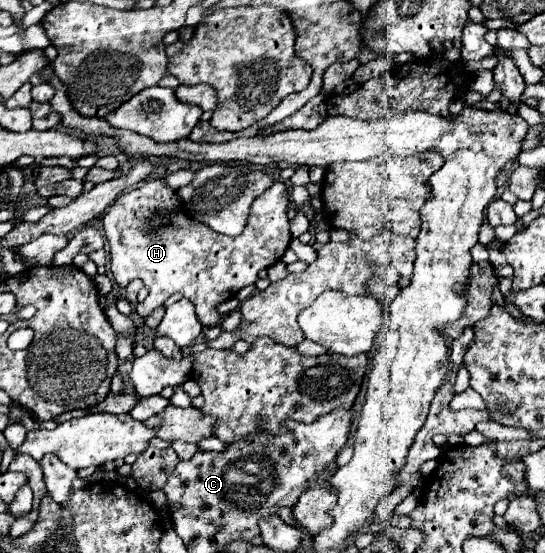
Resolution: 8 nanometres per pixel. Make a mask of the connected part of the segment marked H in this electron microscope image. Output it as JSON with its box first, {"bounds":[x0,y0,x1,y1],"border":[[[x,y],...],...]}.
{"bounds":[102,178,292,326],"border":[[[164,178],[146,180],[140,188],[120,194],[102,218],[104,236],[110,244],[114,282],[120,288],[134,278],[146,284],[150,296],[136,306],[142,318],[150,316],[164,300],[180,292],[196,306],[196,316],[202,326],[216,326],[222,322],[218,306],[236,296],[240,288],[254,284],[262,268],[270,268],[284,256],[292,238],[290,220],[286,216],[288,204],[286,186],[274,182],[268,192],[254,200],[244,232],[236,238],[220,236],[184,212],[182,200]]]}

